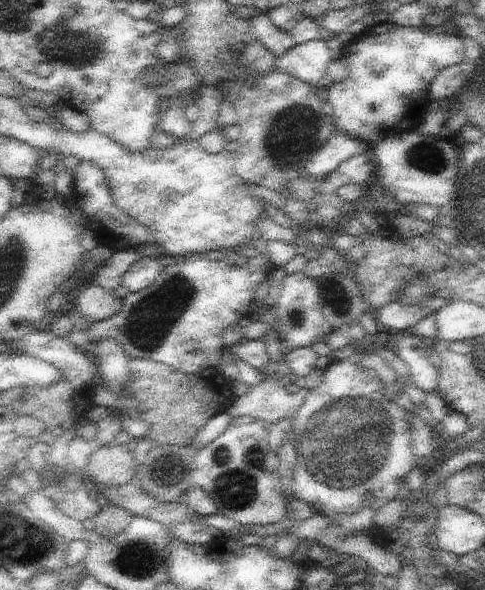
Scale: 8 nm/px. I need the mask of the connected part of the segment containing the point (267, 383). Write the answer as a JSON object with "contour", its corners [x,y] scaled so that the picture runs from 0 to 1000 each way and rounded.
{"contour":[[[588,607],[571,614],[555,612],[538,627],[538,644],[528,653],[513,654],[513,661],[482,678],[466,700],[476,707],[497,705],[501,692],[530,692],[526,705],[548,712],[557,720],[571,717],[586,707],[602,705],[625,685],[637,668],[633,656],[623,656],[610,666],[596,666],[579,653],[577,642],[596,636],[596,615]]]}

